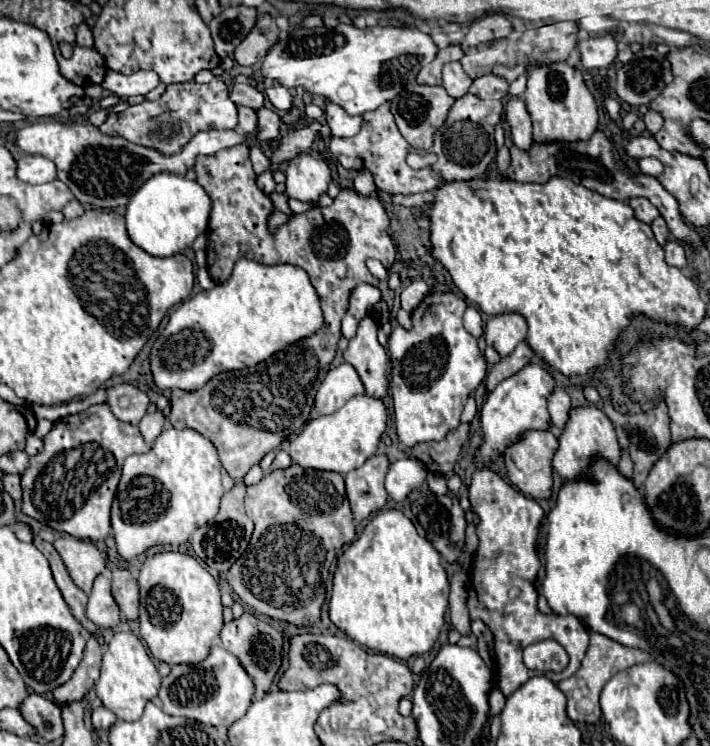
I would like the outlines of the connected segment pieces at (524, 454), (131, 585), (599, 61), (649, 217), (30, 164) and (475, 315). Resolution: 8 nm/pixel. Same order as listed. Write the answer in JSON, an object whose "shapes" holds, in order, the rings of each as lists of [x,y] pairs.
{"shapes":[[[[528,431],[516,445],[504,453],[508,477],[524,495],[532,499],[548,499],[552,495],[552,457],[558,449],[558,439],[550,431]]],[[[128,569],[112,573],[112,595],[128,621],[138,619],[138,583]]],[[[596,35],[578,43],[582,65],[586,69],[602,69],[614,63],[618,47],[612,35]]],[[[638,197],[638,199],[630,199],[628,205],[634,209],[634,217],[642,223],[652,223],[660,213],[658,209],[650,203],[650,201],[644,201],[644,197]]],[[[22,155],[18,159],[18,179],[30,183],[30,185],[40,185],[56,179],[56,165],[48,161],[46,157],[40,155]]],[[[474,307],[469,308],[464,313],[463,317],[465,329],[475,338],[480,338],[483,335],[483,323],[480,312]]]]}

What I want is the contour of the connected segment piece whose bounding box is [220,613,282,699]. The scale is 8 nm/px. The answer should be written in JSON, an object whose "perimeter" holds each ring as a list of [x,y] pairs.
{"perimeter":[[[244,613],[240,619],[234,619],[232,623],[224,625],[220,639],[222,639],[222,645],[240,659],[244,669],[254,679],[254,685],[256,685],[254,699],[262,699],[270,691],[272,679],[274,679],[274,675],[276,675],[276,671],[280,669],[280,663],[282,663],[282,657],[280,657],[282,635],[280,635],[280,631],[276,627],[272,627],[270,623],[254,617],[252,613]]]}

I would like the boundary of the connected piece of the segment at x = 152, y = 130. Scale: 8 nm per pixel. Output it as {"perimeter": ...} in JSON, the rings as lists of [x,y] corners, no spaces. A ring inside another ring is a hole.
{"perimeter":[[[214,79],[206,85],[188,81],[184,85],[170,85],[166,93],[156,101],[144,101],[140,105],[128,107],[124,113],[108,115],[100,125],[102,133],[124,137],[138,145],[148,145],[160,149],[164,155],[178,153],[182,145],[190,141],[192,135],[204,129],[236,129],[238,127],[238,109],[228,97],[228,87],[224,81]]]}

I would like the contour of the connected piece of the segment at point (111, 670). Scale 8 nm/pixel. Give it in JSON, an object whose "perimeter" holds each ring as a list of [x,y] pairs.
{"perimeter":[[[116,633],[108,649],[102,657],[102,669],[100,669],[100,679],[96,681],[94,689],[96,695],[100,697],[102,705],[110,709],[118,719],[122,721],[136,721],[142,717],[144,705],[152,701],[158,695],[160,689],[160,673],[152,659],[146,653],[146,647],[134,633]]]}

